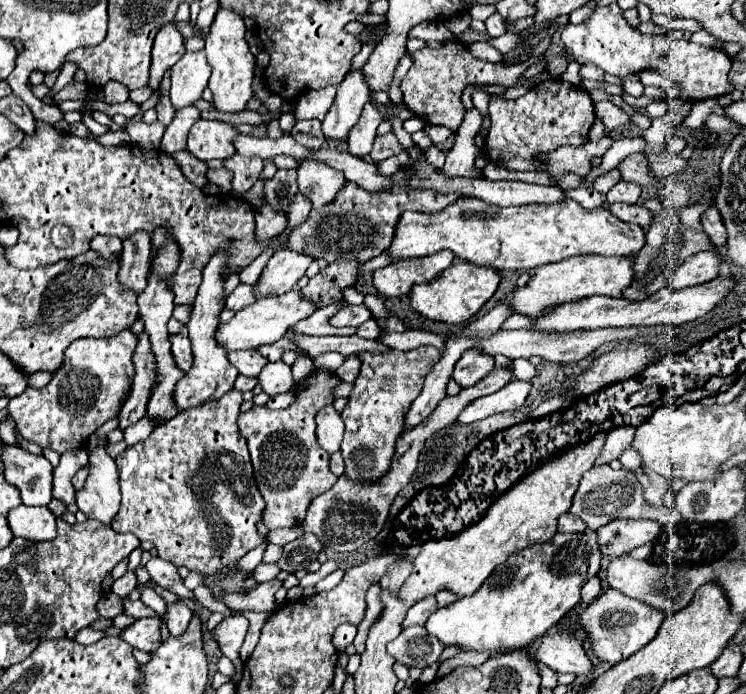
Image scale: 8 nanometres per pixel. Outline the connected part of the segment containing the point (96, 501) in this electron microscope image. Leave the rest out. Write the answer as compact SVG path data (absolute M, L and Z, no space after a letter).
M98 440L94 448L88 450L88 478L80 492L76 492L76 506L82 510L88 518L96 518L102 524L110 524L112 516L120 508L120 486L118 486L118 468L116 462L106 452L106 440Z

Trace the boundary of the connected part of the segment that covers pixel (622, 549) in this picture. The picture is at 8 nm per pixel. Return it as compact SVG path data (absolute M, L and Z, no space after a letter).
M614 520L598 528L600 550L604 556L622 556L630 550L654 540L660 534L660 524L652 520Z

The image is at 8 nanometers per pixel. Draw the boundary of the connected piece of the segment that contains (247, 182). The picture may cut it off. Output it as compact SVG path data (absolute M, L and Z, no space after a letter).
M234 154L232 158L224 160L224 166L234 172L234 178L232 178L234 192L238 196L244 196L252 188L252 184L260 178L260 172L264 168L264 162L258 156L246 158L246 156Z

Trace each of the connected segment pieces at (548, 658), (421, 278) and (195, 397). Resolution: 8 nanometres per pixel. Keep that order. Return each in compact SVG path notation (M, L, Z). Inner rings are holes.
M548 632L546 636L542 636L538 640L536 660L544 662L556 672L566 672L574 676L592 672L592 662L586 656L582 642L566 632Z
M438 252L426 258L394 260L392 264L374 270L374 286L380 294L388 298L406 296L414 284L430 282L436 274L452 264L452 252Z
M218 252L216 256L212 256L212 260L208 262L208 266L204 268L204 280L202 286L198 290L196 302L194 302L194 310L188 322L188 332L190 332L190 342L192 342L192 358L194 364L192 368L178 380L172 398L178 406L178 410L186 410L192 406L198 406L206 400L216 400L233 388L234 379L238 376L238 370L232 368L232 364L226 358L224 348L220 348L214 340L214 332L216 332L216 324L220 324L220 312L222 312L222 288L224 288L224 278L222 278L222 270L226 268L226 260L228 256L224 252Z

